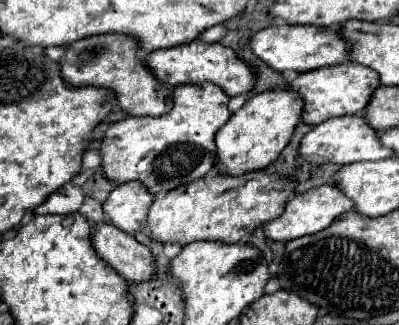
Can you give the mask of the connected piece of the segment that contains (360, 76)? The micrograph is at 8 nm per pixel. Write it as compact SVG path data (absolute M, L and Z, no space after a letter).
M341 63L341 65L305 71L299 73L293 83L287 85L287 89L299 93L299 97L303 99L301 121L307 125L319 125L329 117L361 113L377 87L379 87L379 75L373 69L355 63Z

